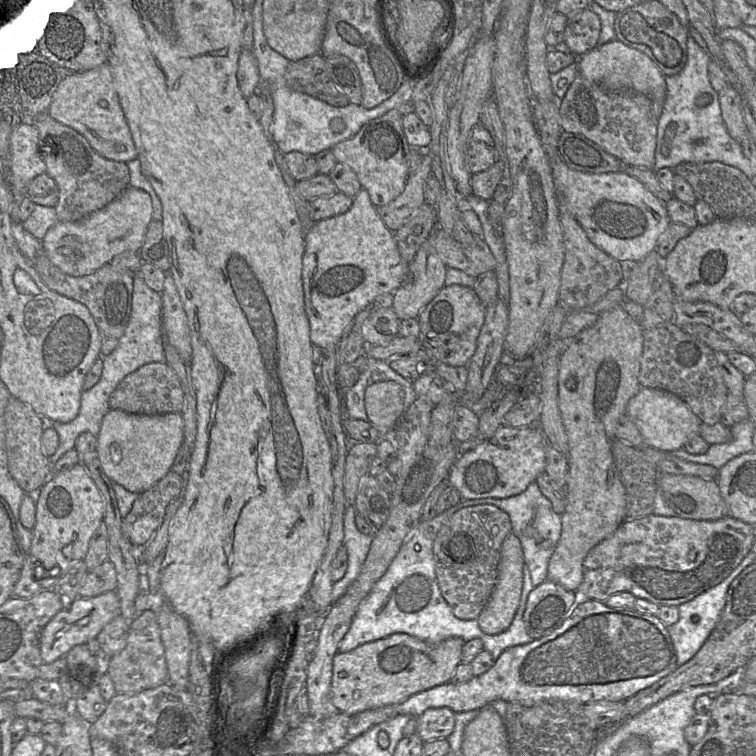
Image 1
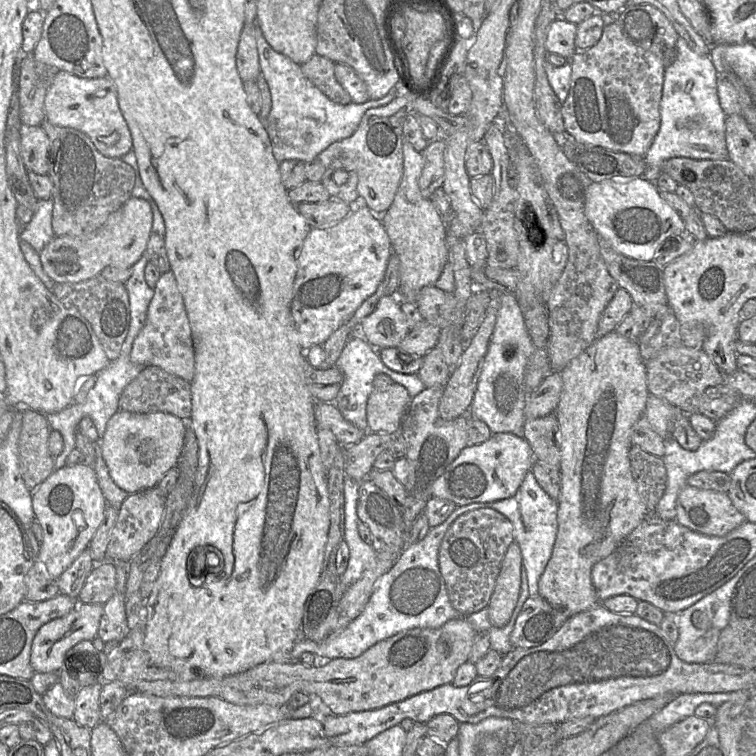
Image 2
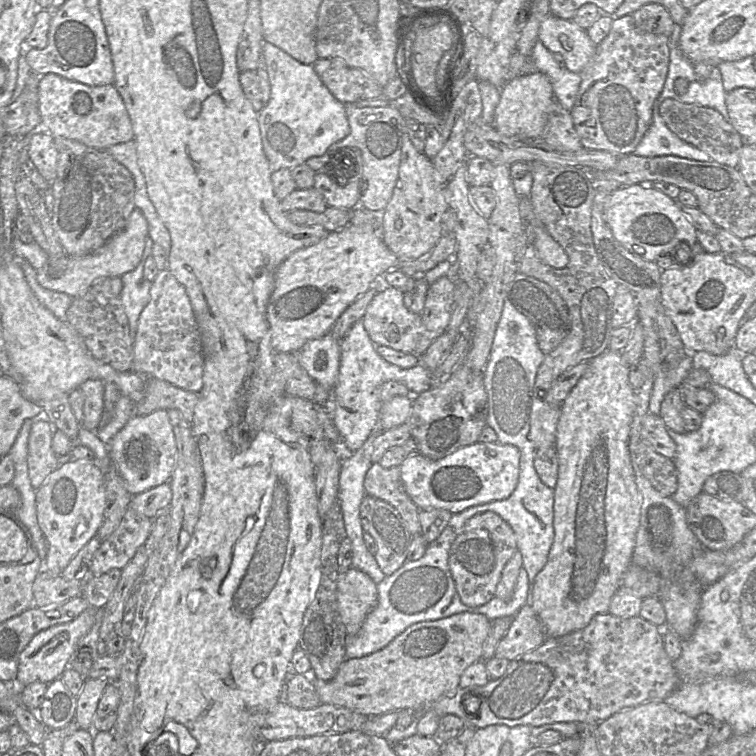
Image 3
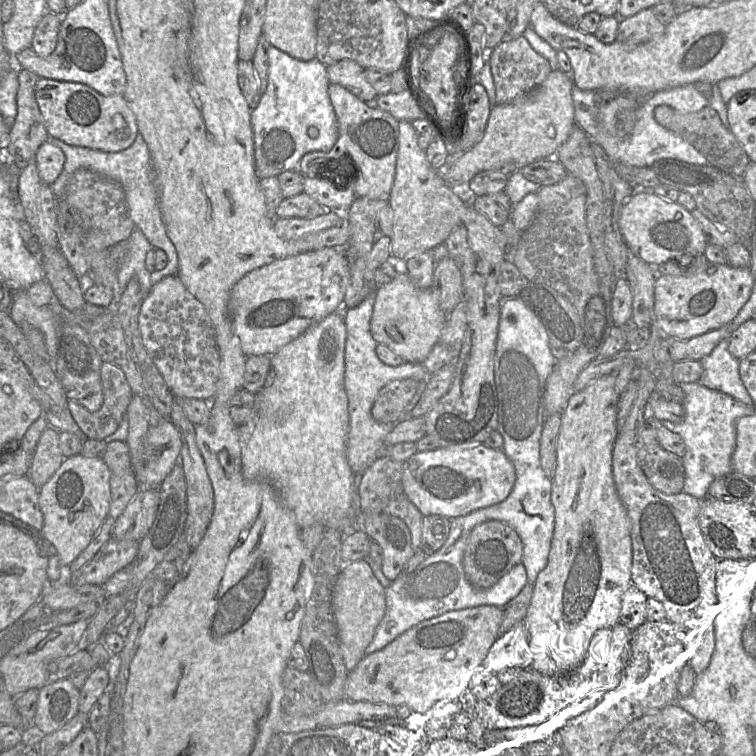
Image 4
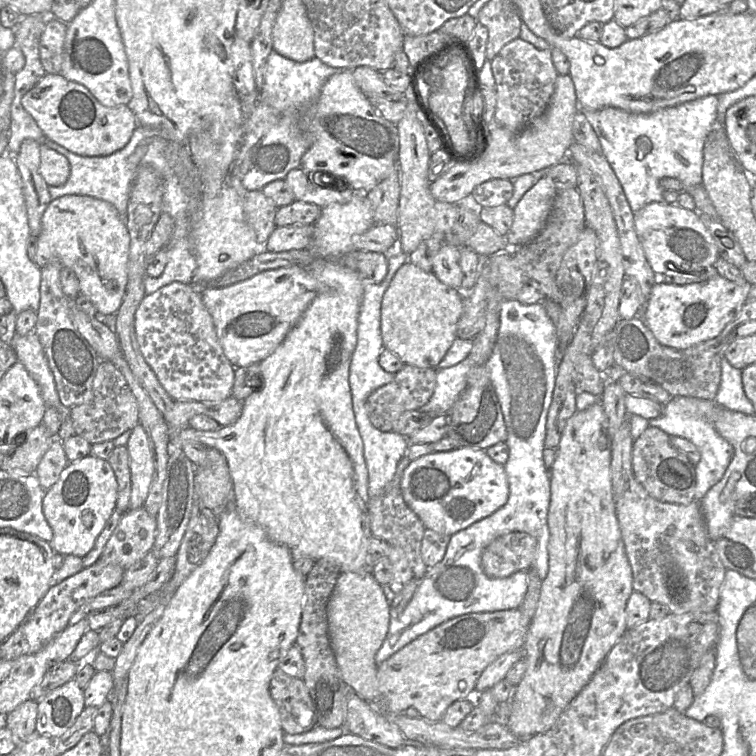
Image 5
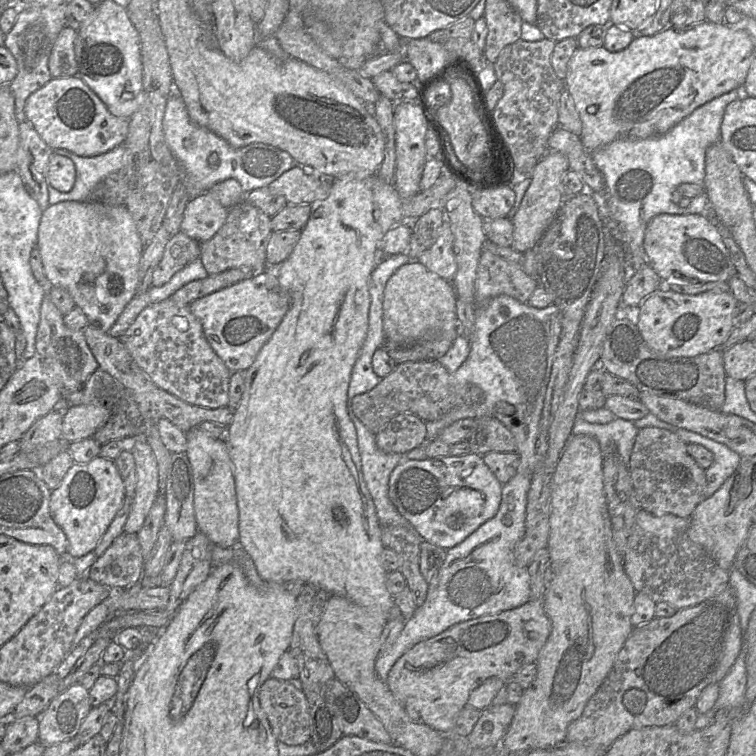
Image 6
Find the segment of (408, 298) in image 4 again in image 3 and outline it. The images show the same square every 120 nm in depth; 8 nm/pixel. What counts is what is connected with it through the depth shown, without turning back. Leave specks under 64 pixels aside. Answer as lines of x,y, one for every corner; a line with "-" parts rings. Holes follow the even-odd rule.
385,286
376,293
368,304
362,321
376,346
387,346
404,353
415,352
424,327
422,315
408,310
404,305
404,293
391,286

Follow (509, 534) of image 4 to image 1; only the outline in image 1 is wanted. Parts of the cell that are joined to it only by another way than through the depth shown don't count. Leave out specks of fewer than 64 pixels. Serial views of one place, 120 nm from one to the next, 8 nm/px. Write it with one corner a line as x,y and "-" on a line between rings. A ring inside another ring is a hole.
476,505
457,511
439,530
433,553
441,594
460,620
475,620
485,608
495,588
500,551
511,533
506,512
494,505

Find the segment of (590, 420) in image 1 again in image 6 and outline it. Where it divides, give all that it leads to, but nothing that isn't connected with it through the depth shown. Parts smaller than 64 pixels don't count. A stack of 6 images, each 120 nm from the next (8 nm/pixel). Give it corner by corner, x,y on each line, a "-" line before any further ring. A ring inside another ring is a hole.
588,435
572,436
556,466
552,477
551,487
551,515
550,515
550,532
547,544
550,557
550,566
553,571
553,579
546,586
546,592
543,596
543,607
546,615
551,621
551,633
540,650
536,660
537,675
532,684
524,689
519,703
516,705
516,711
509,729
502,740
502,747
507,752
515,752
530,749
546,749
566,740
566,733
569,724
576,720
583,712
588,700
595,694
600,685
603,683
610,670
612,669
617,655
623,647
625,641
632,633
634,626
631,623
633,613
634,599
636,590
625,572
623,565
623,555
616,547
613,539
611,519
607,509
607,502
603,485
603,452
598,441

